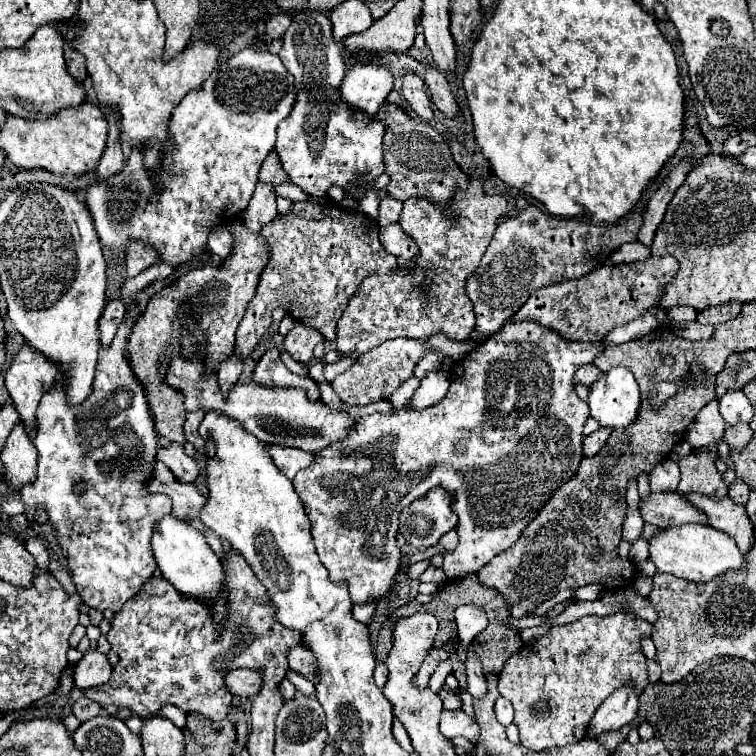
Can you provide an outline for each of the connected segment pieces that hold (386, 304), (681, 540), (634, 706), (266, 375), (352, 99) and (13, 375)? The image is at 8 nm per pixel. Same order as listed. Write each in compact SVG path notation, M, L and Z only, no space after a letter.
M470 175L468 189L456 189L446 209L420 197L404 201L400 213L400 225L404 233L414 239L418 253L414 259L400 265L396 273L366 277L350 299L350 307L344 309L336 331L336 351L340 359L324 367L324 377L330 383L336 375L348 371L356 357L378 347L390 337L412 337L426 341L436 333L444 333L448 339L464 341L476 327L474 307L466 294L466 281L478 267L486 253L498 217L506 209L504 197L486 195L478 177Z
M684 523L678 527L666 527L660 529L648 543L650 561L656 565L660 573L670 573L674 577L682 577L694 583L710 581L716 575L726 573L728 569L740 569L744 565L744 555L740 553L732 537L716 529L710 529L710 525Z
M618 689L618 693L612 693L594 713L590 719L586 739L596 739L602 733L608 731L618 731L620 727L628 725L634 721L638 715L638 693L634 689Z
M268 349L260 363L256 365L254 371L254 381L262 383L268 387L300 387L308 389L308 398L312 401L320 398L320 391L316 383L308 377L298 377L298 375L288 371L286 365L280 361L280 353L276 349Z
M356 65L346 73L340 93L348 105L376 115L388 93L394 89L394 75L386 67Z
M20 349L10 369L6 371L6 389L10 399L28 431L28 437L36 435L36 409L46 391L58 379L56 365L44 361L34 349Z

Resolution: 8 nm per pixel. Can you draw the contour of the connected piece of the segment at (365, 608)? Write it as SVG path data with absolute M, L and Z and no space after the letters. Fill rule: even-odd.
M354 605L352 607L352 617L356 617L356 621L362 621L362 623L370 623L370 619L372 619L372 613L374 613L374 609L376 609L376 605Z

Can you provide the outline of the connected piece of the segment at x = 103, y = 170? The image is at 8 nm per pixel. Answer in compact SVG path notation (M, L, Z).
M102 109L106 113L106 119L108 119L108 125L110 125L110 135L108 135L108 143L106 143L106 151L100 159L100 165L96 169L98 173L98 181L106 181L108 177L116 175L122 165L124 165L124 155L122 155L122 149L120 149L120 141L118 141L118 125L116 125L116 115L114 111L116 109Z

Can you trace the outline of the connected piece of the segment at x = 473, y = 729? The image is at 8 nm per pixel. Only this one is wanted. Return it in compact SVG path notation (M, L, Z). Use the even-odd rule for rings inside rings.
M444 709L440 715L440 731L448 739L462 735L474 745L480 736L480 728L476 727L476 723L466 713L462 713L462 709L458 709L458 711Z

